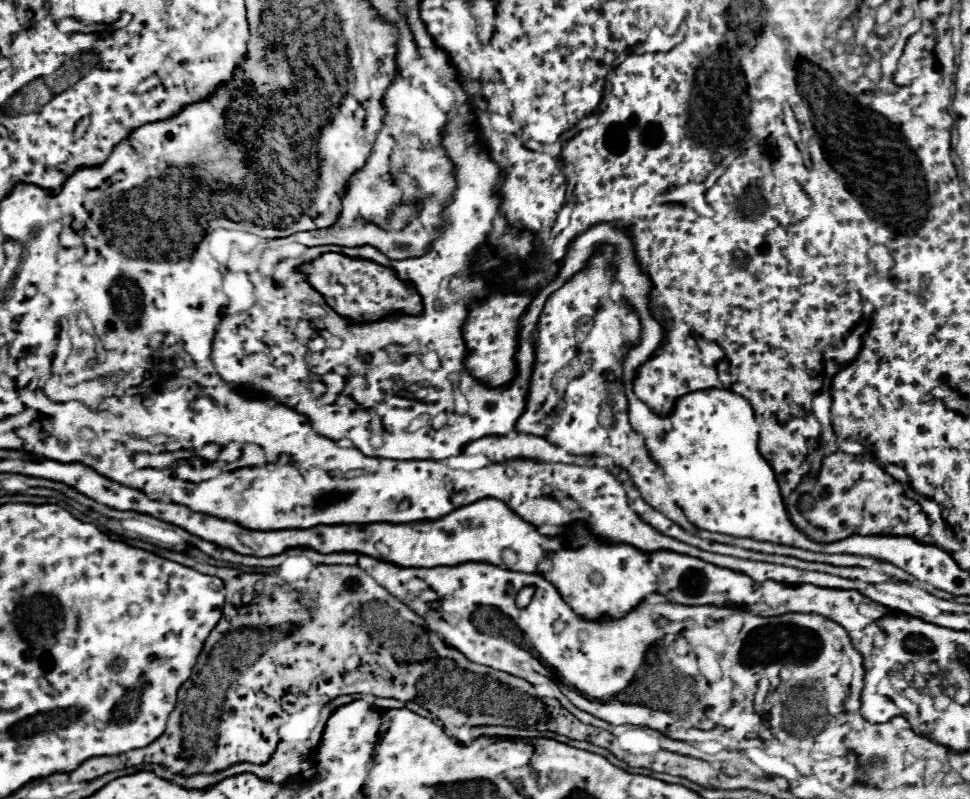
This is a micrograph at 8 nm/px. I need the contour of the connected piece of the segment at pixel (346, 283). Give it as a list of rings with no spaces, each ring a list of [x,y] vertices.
[[[326,253],[320,259],[302,265],[302,271],[308,275],[308,283],[326,297],[326,303],[336,309],[340,315],[354,321],[374,321],[388,313],[420,313],[422,303],[412,285],[398,281],[392,269],[380,267],[372,261],[360,258],[344,257],[338,253]]]

